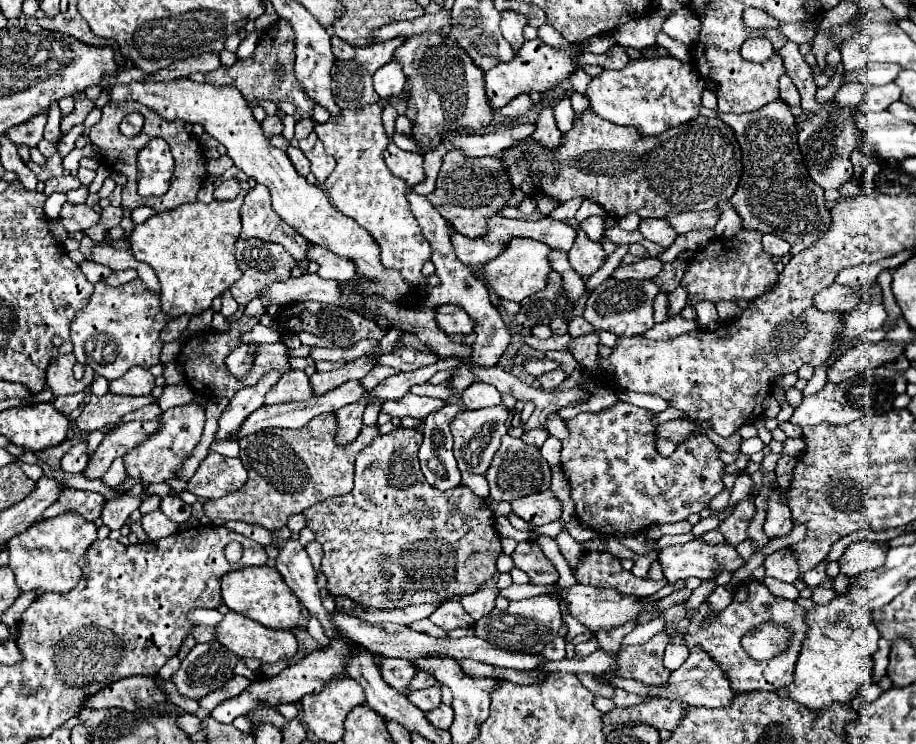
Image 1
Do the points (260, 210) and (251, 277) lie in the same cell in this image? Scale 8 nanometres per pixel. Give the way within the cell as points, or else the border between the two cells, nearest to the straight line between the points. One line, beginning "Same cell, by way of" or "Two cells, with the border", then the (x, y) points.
Two cells, with the border (239, 238), (256, 238), (263, 239), (267, 242), (279, 243), (297, 262)

